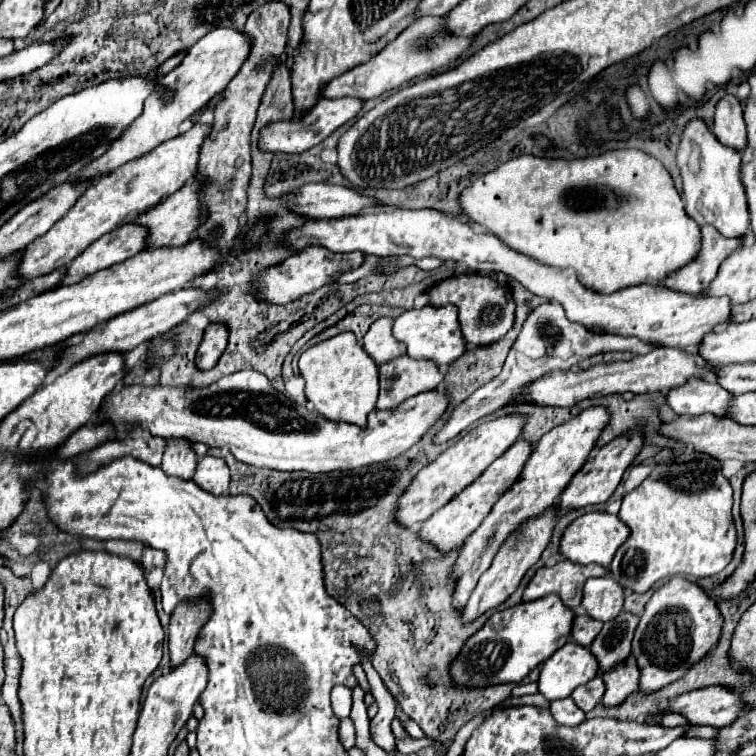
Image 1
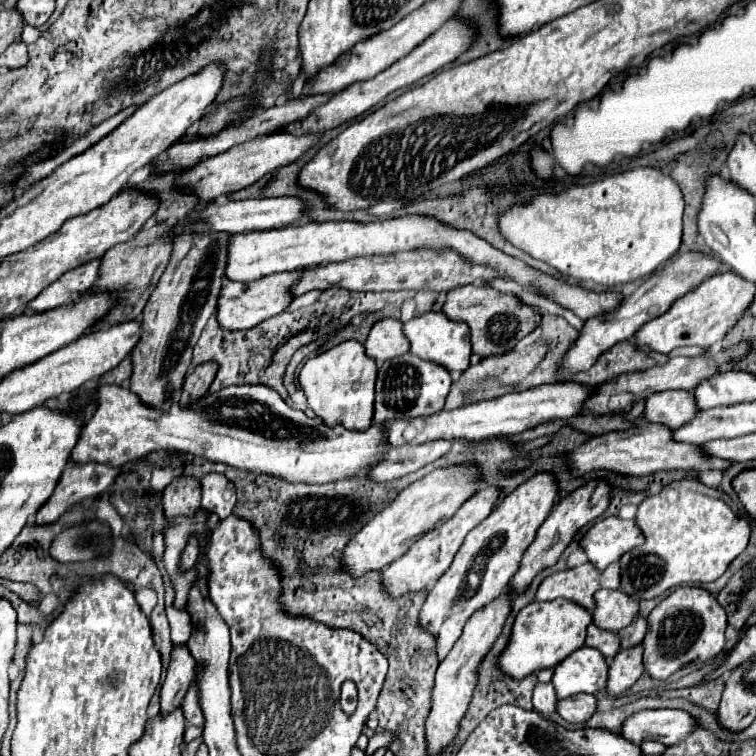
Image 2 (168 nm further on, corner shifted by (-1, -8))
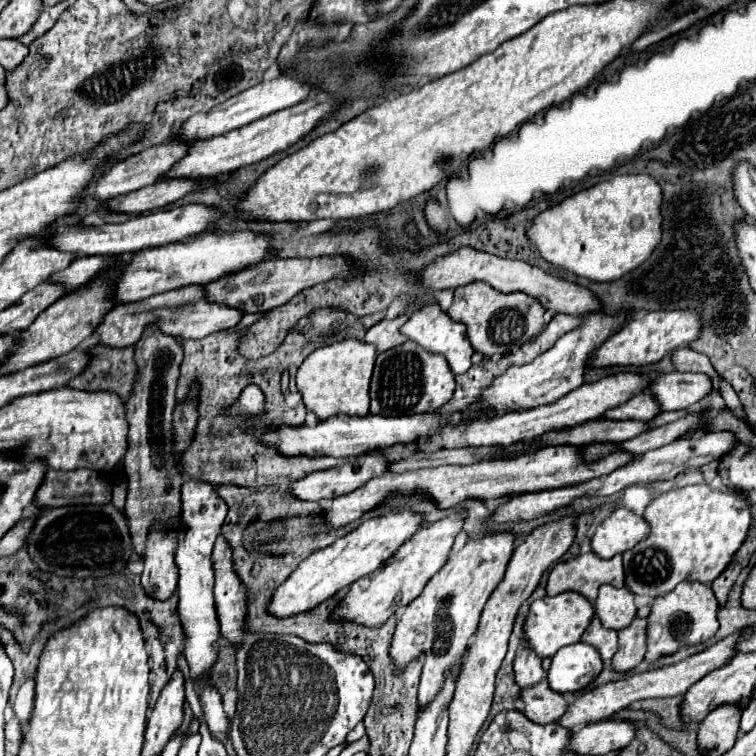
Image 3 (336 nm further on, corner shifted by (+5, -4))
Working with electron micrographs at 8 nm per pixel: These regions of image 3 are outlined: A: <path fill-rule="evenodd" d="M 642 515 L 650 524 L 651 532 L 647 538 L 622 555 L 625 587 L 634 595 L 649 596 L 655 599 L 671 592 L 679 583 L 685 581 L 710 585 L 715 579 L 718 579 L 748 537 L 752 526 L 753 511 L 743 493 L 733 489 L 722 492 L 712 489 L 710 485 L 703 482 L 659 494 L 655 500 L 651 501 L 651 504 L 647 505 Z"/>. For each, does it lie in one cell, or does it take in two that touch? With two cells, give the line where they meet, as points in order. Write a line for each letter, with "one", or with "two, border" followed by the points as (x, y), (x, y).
A: one

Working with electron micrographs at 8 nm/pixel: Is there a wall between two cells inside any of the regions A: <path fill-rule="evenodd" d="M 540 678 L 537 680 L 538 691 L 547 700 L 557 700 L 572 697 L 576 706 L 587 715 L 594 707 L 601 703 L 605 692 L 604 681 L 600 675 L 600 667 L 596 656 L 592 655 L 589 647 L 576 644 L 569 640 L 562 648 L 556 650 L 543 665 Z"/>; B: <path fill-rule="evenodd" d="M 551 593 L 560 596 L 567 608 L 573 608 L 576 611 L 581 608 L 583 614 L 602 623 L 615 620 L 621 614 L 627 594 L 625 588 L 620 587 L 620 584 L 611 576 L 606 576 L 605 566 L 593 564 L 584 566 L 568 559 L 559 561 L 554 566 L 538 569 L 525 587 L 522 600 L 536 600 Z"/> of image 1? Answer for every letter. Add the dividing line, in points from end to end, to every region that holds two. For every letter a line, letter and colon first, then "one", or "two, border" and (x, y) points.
A: two, border (599, 674), (580, 685), (571, 696)
B: two, border (605, 575), (592, 576), (584, 583), (580, 602), (581, 607)

